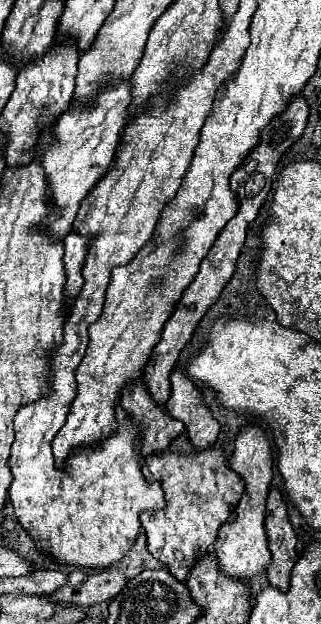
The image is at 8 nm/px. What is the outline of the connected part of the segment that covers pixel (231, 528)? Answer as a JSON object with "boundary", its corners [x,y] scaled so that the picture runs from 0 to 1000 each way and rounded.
{"boundary":[[[773,679],[741,692],[729,708],[729,724],[717,731],[717,747],[766,769],[766,785],[748,795],[729,827],[685,843],[679,865],[667,872],[667,888],[698,920],[735,923],[748,929],[773,929],[779,923],[816,917],[841,901],[841,881],[822,853],[822,824],[829,824],[829,795],[847,769],[847,721],[829,692],[810,683]]]}

